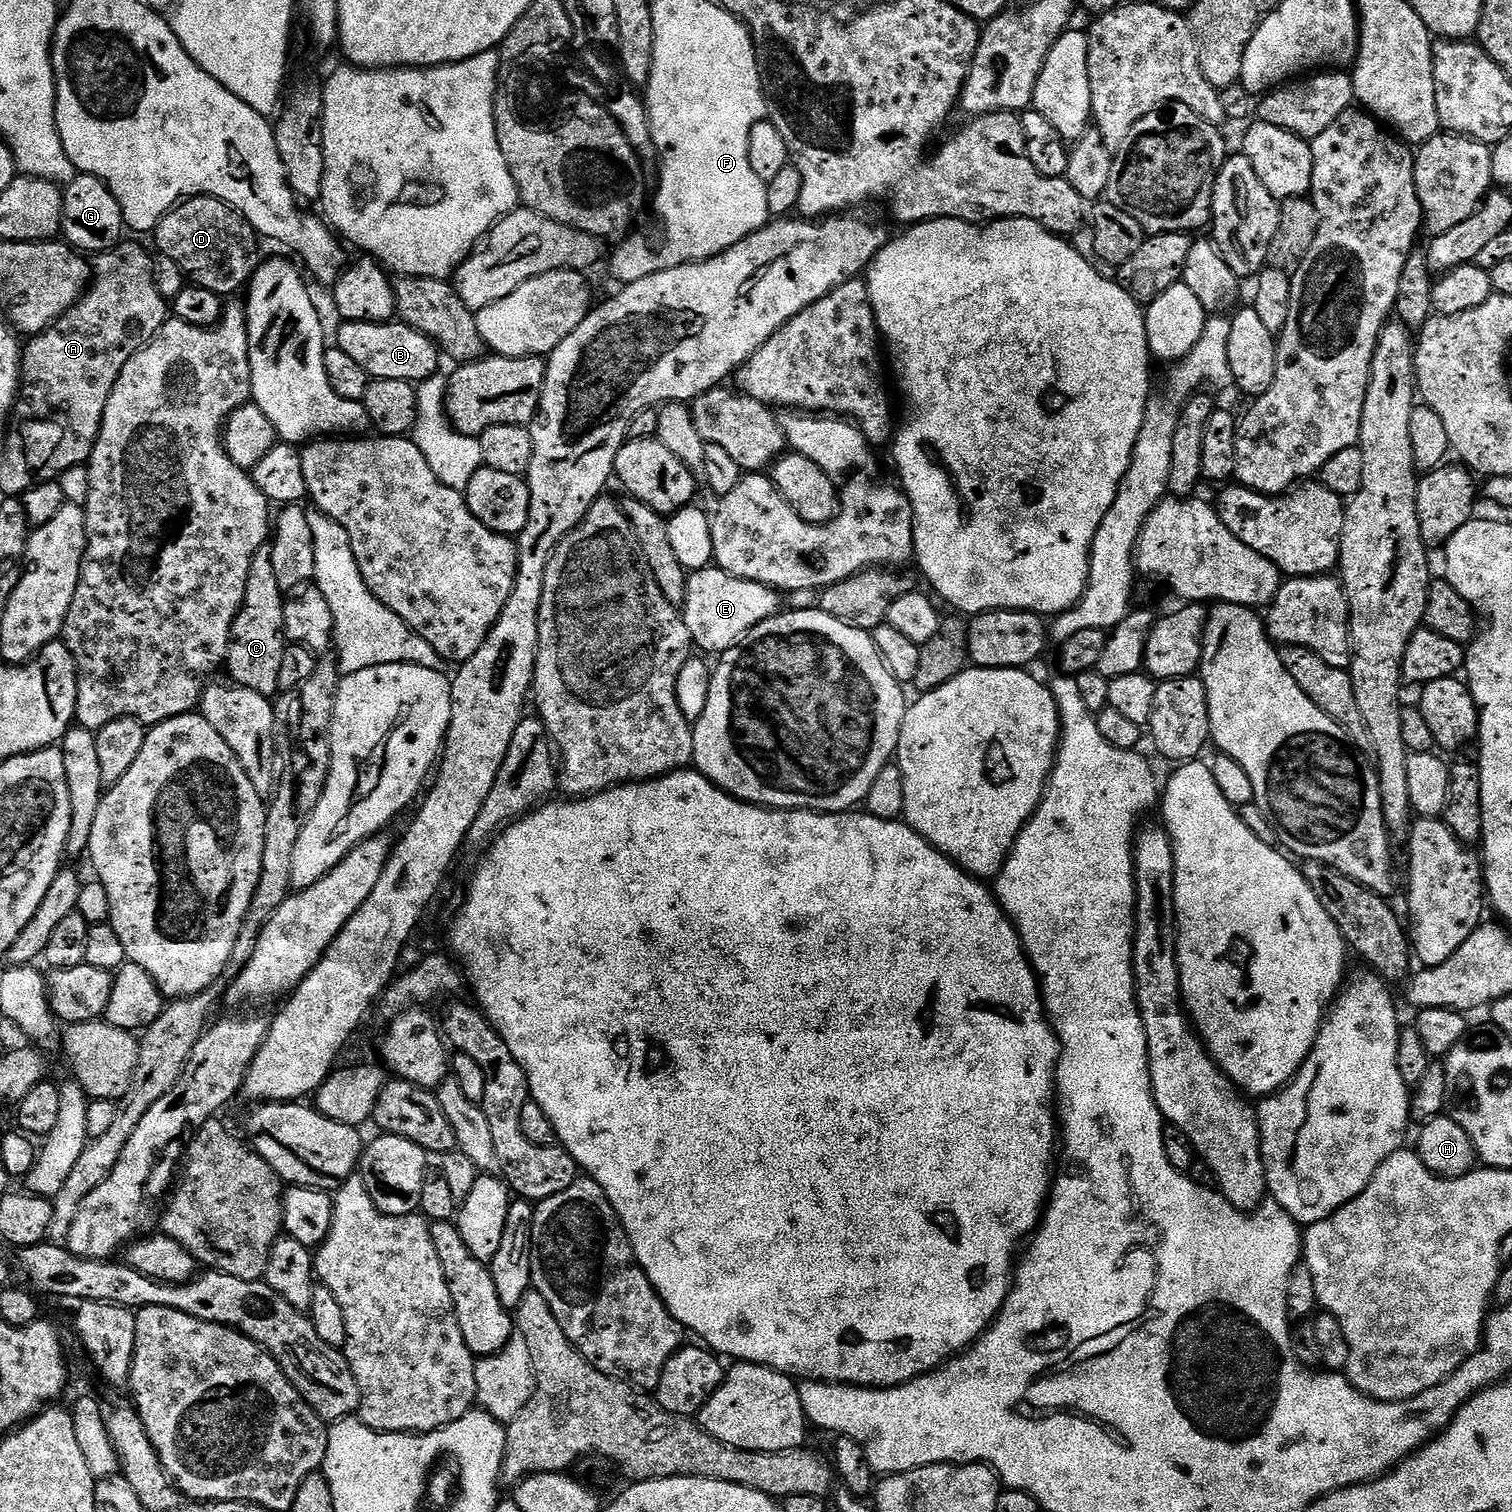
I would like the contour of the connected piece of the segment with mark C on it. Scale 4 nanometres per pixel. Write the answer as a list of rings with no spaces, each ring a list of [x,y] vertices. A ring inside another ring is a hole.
[[[265,546],[260,549],[250,568],[250,578],[246,582],[244,605],[242,605],[240,612],[236,615],[236,621],[232,627],[232,640],[228,643],[226,672],[232,675],[229,676],[231,683],[241,684],[243,688],[249,688],[269,698],[275,697],[275,692],[279,693],[281,691],[278,674],[282,671],[282,654],[286,647],[286,637],[284,634],[285,603],[286,594],[278,586],[278,577],[274,574],[271,547]]]

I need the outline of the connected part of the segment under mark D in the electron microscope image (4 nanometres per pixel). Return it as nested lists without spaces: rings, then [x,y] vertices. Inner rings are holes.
[[[194,196],[171,208],[156,225],[154,233],[156,239],[156,252],[159,255],[170,258],[181,270],[185,277],[195,287],[214,290],[222,298],[232,298],[236,291],[243,289],[251,281],[254,271],[252,259],[256,256],[256,243],[258,237],[256,231],[238,214],[236,208],[232,208],[226,202],[222,202],[213,196]]]

